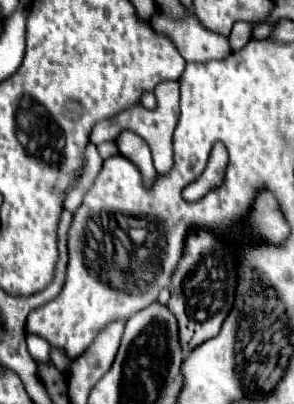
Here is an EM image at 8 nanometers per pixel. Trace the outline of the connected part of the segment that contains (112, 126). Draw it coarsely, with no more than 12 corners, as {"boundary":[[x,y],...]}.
{"boundary":[[179,81],[155,87],[157,109],[125,109],[95,125],[91,141],[139,133],[155,169],[173,163],[171,137],[179,121]]}

